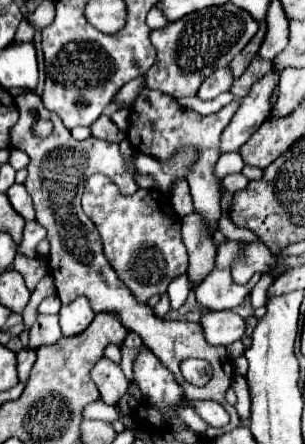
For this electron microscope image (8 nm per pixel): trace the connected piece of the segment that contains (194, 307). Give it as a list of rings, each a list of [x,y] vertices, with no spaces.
[[[195,292],[189,294],[189,298],[185,300],[185,304],[181,306],[181,310],[167,312],[167,320],[187,320],[187,322],[201,322],[201,314],[205,314],[205,308],[197,304],[195,300]]]

